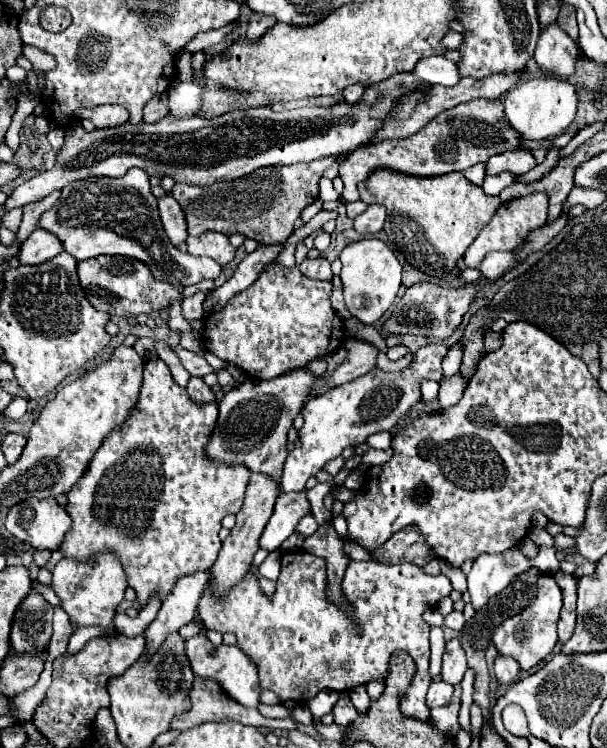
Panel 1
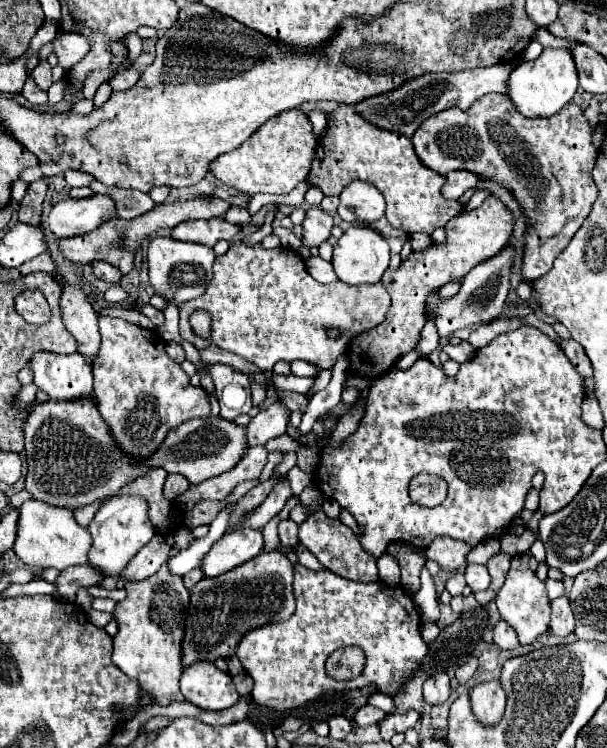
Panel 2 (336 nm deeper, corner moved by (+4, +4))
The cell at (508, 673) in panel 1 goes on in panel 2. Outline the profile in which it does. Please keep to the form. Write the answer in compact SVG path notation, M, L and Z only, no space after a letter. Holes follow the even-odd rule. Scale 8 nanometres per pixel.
M499 620L493 628L493 642L501 648L501 650L513 650L519 646L517 634L513 632L513 628L509 624L505 624L503 620Z

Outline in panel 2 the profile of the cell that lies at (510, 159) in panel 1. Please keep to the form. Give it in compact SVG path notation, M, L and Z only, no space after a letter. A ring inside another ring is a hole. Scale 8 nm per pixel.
M453 170L447 174L447 182L443 186L443 196L445 198L459 198L465 190L473 188L479 182L479 174L469 172L469 170Z

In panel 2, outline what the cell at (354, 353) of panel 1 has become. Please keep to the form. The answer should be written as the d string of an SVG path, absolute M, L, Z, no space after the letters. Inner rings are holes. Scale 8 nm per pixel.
M277 400L269 408L261 410L249 424L247 424L247 440L249 446L265 444L271 438L277 438L287 432L287 424L291 418L291 410L283 400Z

